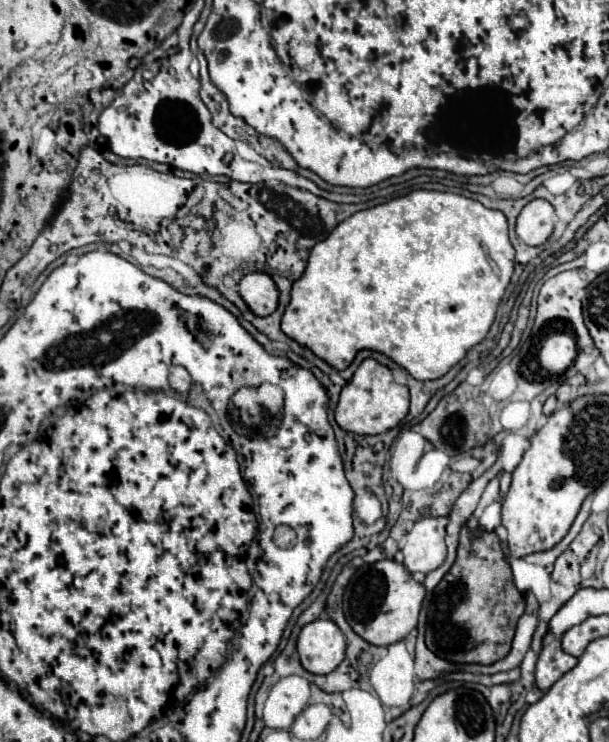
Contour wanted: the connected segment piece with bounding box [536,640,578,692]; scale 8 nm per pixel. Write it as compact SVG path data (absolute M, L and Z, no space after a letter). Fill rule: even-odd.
M552 640L538 658L536 664L536 686L546 692L560 676L564 676L568 670L576 666L576 658L566 654L560 646L560 640Z

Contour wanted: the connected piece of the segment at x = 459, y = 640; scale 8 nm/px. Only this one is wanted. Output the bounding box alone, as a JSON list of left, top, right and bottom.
[426,526,524,666]

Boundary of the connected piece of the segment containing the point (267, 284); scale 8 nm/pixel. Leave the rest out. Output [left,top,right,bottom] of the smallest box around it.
[238,272,278,316]

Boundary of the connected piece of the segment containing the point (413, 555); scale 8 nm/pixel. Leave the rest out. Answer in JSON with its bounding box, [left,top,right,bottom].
[404,518,446,574]

